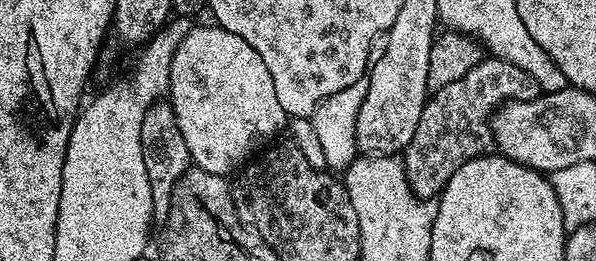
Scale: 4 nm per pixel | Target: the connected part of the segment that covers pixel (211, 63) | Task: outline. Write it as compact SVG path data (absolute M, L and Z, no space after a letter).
M215 24L193 25L186 40L178 44L178 52L174 52L174 64L170 64L170 84L166 98L177 117L178 129L186 140L191 165L197 170L231 175L265 145L263 142L271 134L278 133L286 126L284 109L274 92L274 80L270 80L270 72L262 56L258 56L258 52L254 52L254 48L250 48L242 36L234 36L234 32L226 32L226 28Z

